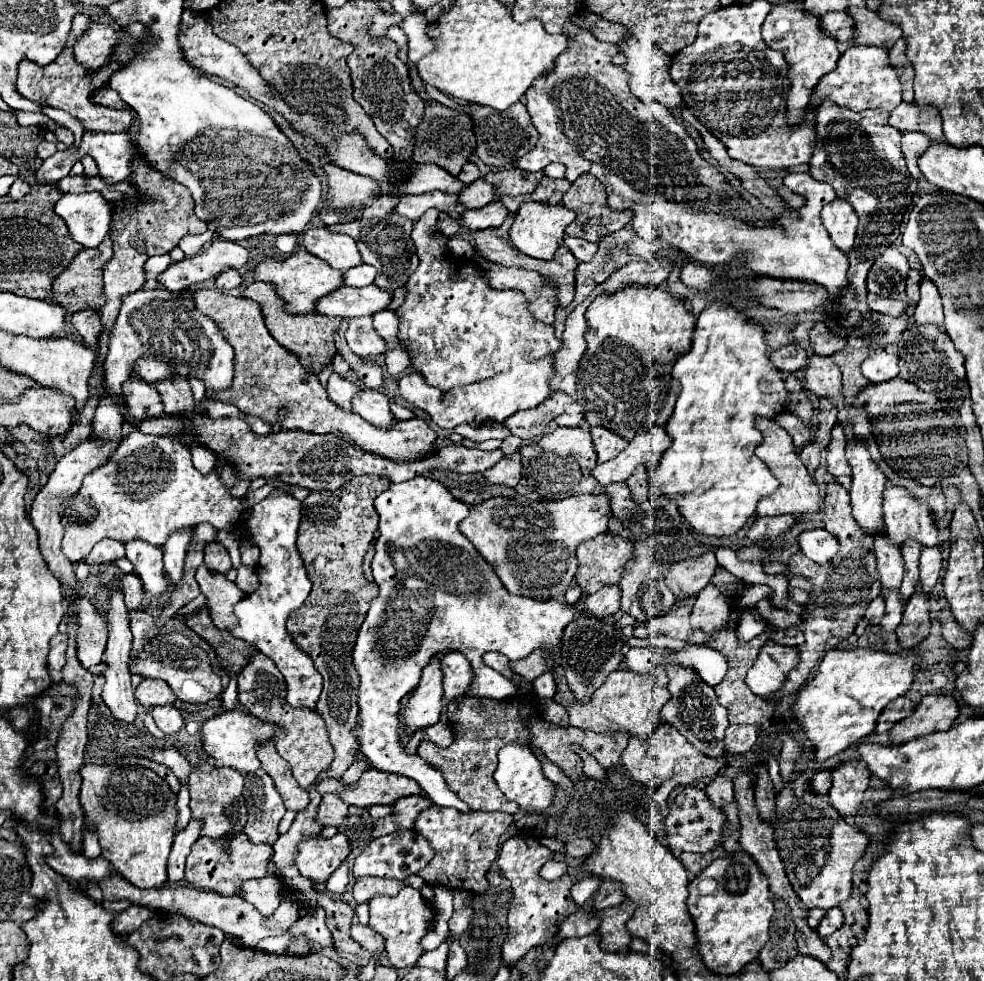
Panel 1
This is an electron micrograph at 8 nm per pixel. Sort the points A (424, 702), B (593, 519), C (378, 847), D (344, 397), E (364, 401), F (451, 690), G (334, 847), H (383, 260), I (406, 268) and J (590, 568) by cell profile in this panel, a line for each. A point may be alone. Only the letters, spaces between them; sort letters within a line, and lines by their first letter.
A
B
C
D
E
F
G
H I
J

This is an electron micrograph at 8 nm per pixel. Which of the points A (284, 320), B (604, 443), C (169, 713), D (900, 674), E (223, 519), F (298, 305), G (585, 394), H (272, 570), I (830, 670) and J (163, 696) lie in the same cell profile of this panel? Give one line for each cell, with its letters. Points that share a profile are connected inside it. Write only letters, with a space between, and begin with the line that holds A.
A
B
C
D I
E
F
G
H
J

